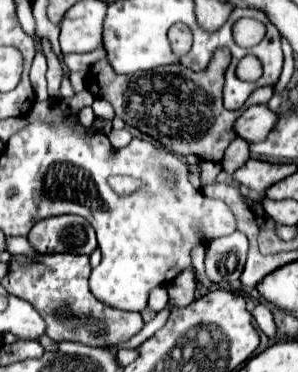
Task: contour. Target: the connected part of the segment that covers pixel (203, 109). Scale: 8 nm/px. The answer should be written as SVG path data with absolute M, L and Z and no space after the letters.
M218 50L216 58L210 62L210 66L202 72L192 72L190 68L182 66L182 64L168 64L168 66L160 66L158 74L150 72L150 82L148 78L138 78L134 80L132 76L120 76L116 74L108 60L98 60L86 80L86 88L94 98L104 98L108 100L114 110L116 116L120 116L128 126L138 128L140 132L152 136L154 140L158 140L160 144L166 146L166 150L178 154L178 156L188 156L194 154L202 160L212 160L212 162L220 162L224 156L224 150L228 148L228 144L236 138L232 126L234 120L242 114L242 110L230 112L222 106L222 72L226 70L226 62L230 62L230 52L228 50Z

